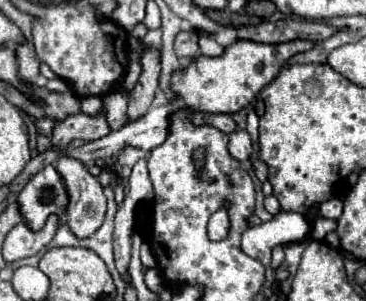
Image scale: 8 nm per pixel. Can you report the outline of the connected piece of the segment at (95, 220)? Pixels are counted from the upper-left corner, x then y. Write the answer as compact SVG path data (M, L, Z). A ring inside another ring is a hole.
M59 157L55 163L57 173L63 177L65 187L67 187L67 195L69 195L69 205L65 211L65 223L71 227L71 233L79 239L87 239L87 235L93 235L105 219L105 209L107 209L107 199L103 195L103 187L97 181L97 177L93 177L87 167L71 157Z

